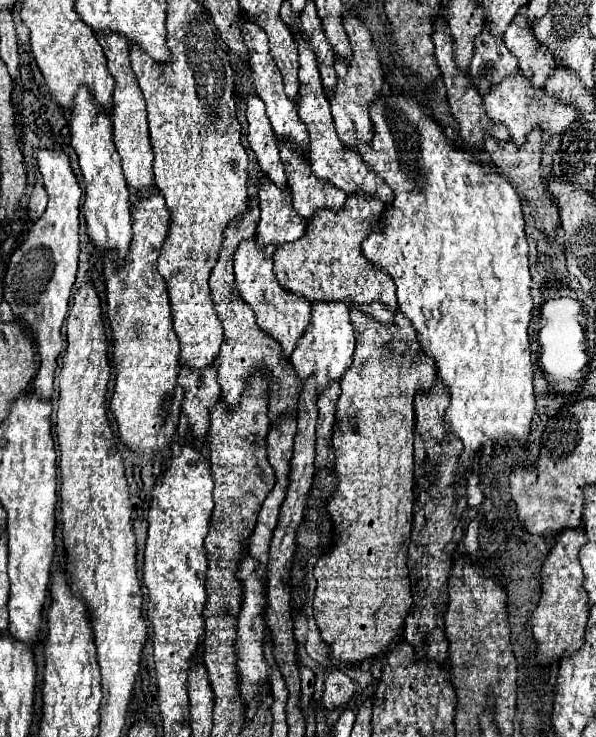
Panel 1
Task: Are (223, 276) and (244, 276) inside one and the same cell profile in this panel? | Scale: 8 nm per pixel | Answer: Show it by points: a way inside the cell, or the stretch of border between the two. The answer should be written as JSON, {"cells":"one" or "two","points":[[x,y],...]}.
{"cells":"two","points":[[251,238],[245,239],[238,244],[234,254],[234,272],[237,289],[239,289],[243,301],[249,304],[255,315]]}

